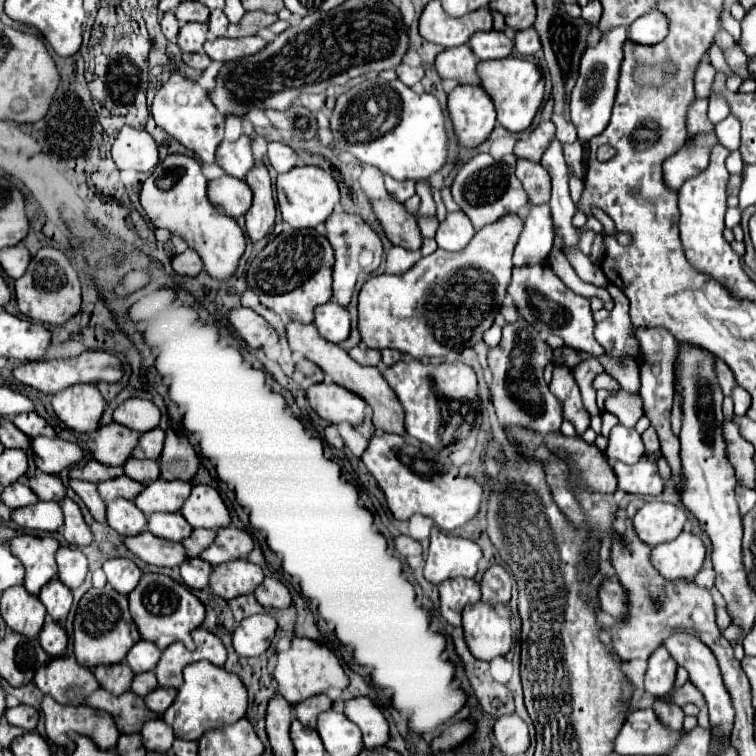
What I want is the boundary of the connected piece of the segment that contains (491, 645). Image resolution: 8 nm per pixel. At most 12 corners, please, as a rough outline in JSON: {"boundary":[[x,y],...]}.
{"boundary":[[483,601],[463,609],[463,633],[481,661],[507,655],[509,617]]}

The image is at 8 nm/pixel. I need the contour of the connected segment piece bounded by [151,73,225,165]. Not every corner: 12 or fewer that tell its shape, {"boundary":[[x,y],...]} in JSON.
{"boundary":[[173,73],[155,123],[215,165],[225,117],[207,89]]}

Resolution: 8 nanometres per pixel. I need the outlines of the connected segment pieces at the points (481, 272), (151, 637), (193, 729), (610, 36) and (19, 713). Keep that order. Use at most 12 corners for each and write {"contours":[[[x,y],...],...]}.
{"contours":[[[523,221],[437,249],[359,291],[371,349],[415,359],[481,343]],[[145,573],[129,593],[141,639],[165,649],[191,631],[205,607],[191,589]],[[207,661],[183,669],[163,721],[177,739],[245,717],[235,673]],[[627,27],[581,57],[571,121],[581,141],[599,135],[615,101]],[[17,705],[5,711],[5,719],[25,731],[33,731],[39,713]]]}

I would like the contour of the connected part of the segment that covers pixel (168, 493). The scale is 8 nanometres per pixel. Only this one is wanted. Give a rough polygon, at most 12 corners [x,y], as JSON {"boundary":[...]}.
{"boundary":[[157,479],[135,505],[145,515],[179,511],[191,493],[187,481]]}

